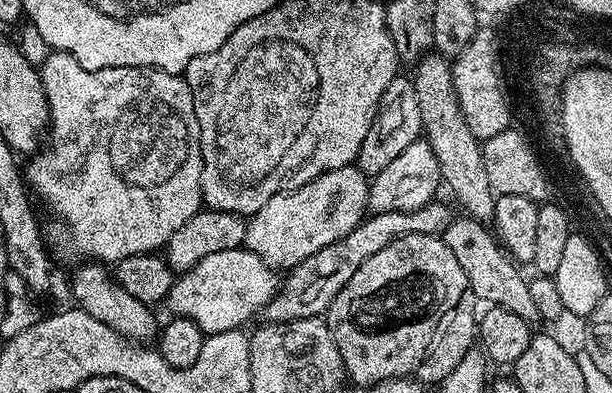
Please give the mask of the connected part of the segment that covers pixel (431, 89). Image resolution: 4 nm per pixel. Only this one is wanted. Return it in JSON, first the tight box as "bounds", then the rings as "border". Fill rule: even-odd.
{"bounds":[410,51,497,223],"border":[[[429,51],[415,62],[414,69],[416,74],[411,74],[410,80],[418,95],[418,111],[424,124],[422,133],[438,159],[443,184],[452,188],[453,195],[460,200],[460,205],[464,208],[461,210],[467,216],[485,223],[491,222],[496,216],[497,194],[492,192],[490,179],[486,176],[481,142],[472,134],[462,115],[462,107],[454,91],[452,61],[435,51]]]}

